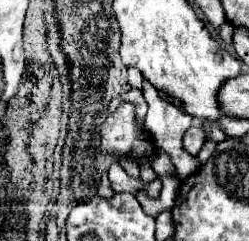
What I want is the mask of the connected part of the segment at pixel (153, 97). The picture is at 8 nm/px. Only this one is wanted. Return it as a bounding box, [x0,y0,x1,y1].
[142,79,200,179]

